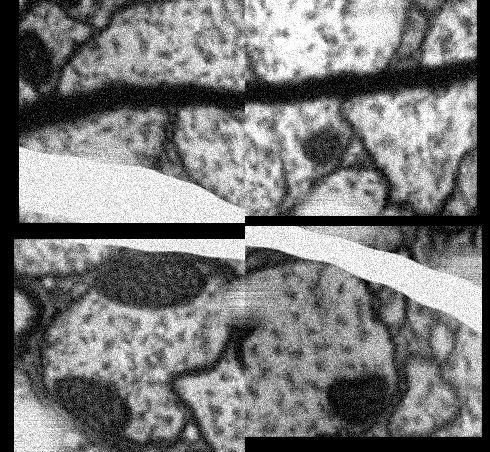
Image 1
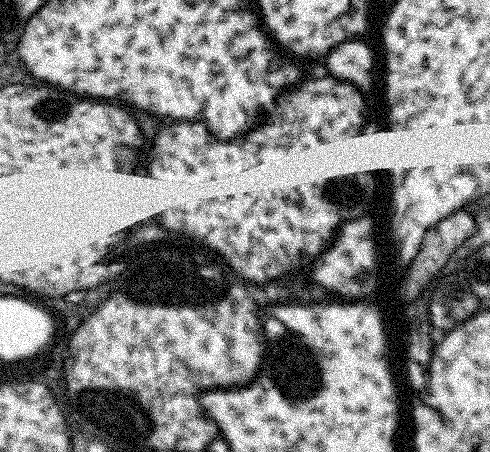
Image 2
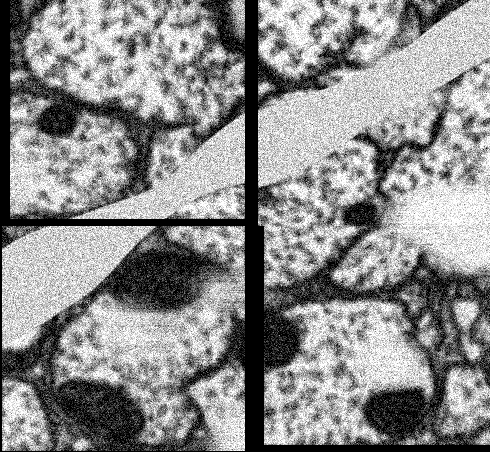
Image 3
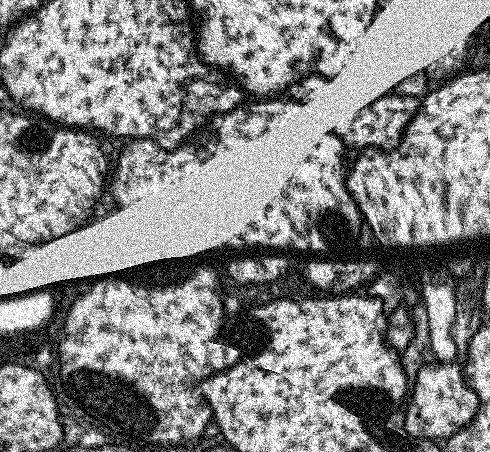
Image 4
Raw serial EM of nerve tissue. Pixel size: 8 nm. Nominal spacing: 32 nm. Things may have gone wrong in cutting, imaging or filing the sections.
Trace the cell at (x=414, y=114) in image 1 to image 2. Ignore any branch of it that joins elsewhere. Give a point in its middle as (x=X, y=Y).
(x=456, y=63)

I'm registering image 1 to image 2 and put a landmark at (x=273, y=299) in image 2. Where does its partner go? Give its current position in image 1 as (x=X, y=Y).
(x=250, y=266)

